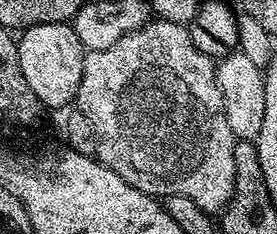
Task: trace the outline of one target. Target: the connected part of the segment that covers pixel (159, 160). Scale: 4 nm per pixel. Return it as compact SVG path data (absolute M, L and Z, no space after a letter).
M150 20L142 28L122 36L122 40L110 44L110 48L87 51L84 55L84 67L82 68L82 84L76 93L74 106L78 113L86 116L86 120L90 120L90 124L94 128L94 136L96 137L94 157L96 161L103 164L106 168L118 172L118 176L122 176L122 180L126 184L138 188L138 192L146 192L153 196L165 196L168 194L186 196L190 200L194 200L199 208L202 208L205 213L211 216L219 215L224 207L227 206L228 201L232 199L234 180L236 179L236 173L234 172L234 148L238 140L230 132L230 124L226 124L222 92L216 79L216 62L210 56L198 52L198 48L194 48L192 37L188 34L187 25L179 22Z

